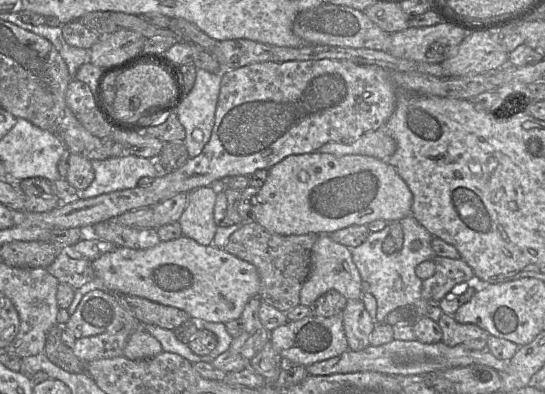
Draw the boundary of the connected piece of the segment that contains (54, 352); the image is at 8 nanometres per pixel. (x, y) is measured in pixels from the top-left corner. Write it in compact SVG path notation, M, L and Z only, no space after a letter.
M57 324L47 332L44 353L61 369L70 373L83 373L85 363L73 353L71 348L62 343L61 333L64 326Z

